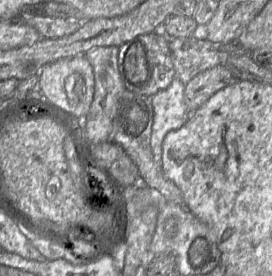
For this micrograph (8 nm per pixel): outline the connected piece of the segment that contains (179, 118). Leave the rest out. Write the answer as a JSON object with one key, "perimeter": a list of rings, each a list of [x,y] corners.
{"perimeter":[[[175,77],[169,87],[151,98],[154,111],[151,148],[157,163],[162,163],[163,140],[166,134],[181,128],[191,117],[192,112],[185,103],[185,87]]]}

